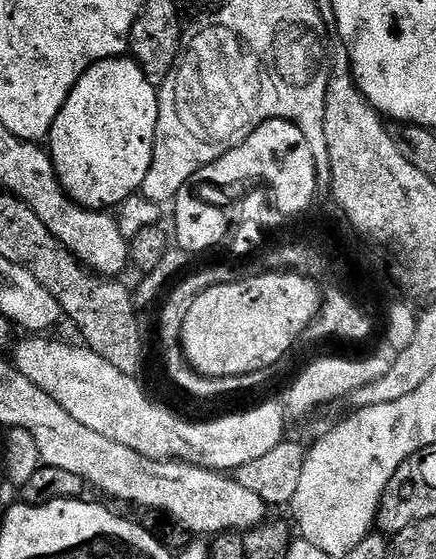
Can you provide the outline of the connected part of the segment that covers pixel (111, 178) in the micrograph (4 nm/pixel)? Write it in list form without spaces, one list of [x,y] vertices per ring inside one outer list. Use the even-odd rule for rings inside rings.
[[[123,55],[120,57],[113,57],[107,61],[97,61],[91,69],[84,71],[84,75],[78,80],[76,87],[72,87],[72,91],[68,95],[68,99],[60,111],[60,115],[56,115],[56,119],[50,128],[50,136],[48,138],[50,160],[54,163],[54,170],[58,172],[58,182],[62,184],[63,189],[66,191],[66,195],[72,198],[76,204],[83,205],[85,209],[110,211],[115,207],[120,206],[122,202],[128,200],[129,197],[137,194],[144,183],[144,175],[148,175],[148,167],[152,167],[152,155],[154,154],[157,122],[158,89],[146,78],[141,67],[129,56]]]

